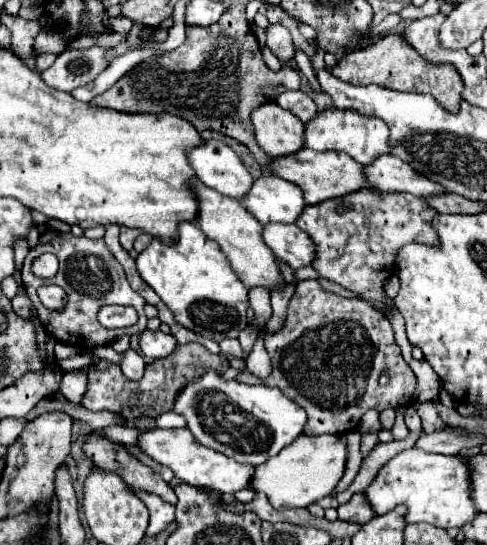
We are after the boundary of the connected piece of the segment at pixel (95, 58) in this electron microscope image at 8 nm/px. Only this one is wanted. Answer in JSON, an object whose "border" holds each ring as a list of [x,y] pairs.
{"border":[[[102,48],[72,50],[72,52],[62,52],[56,58],[56,62],[40,76],[48,86],[72,92],[74,88],[92,82],[108,64],[110,60],[104,60]]]}

